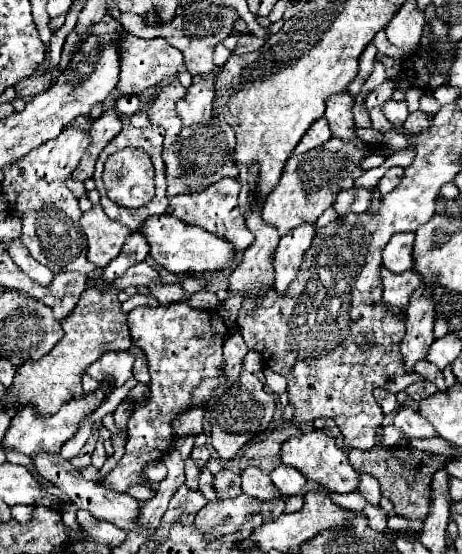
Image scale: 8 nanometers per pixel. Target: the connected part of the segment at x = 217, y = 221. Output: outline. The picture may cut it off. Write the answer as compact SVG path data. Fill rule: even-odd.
M225 177L219 183L213 183L211 187L207 187L205 191L197 193L197 195L177 195L171 203L167 213L175 215L177 219L181 219L187 225L197 225L221 239L227 239L233 247L237 247L237 253L243 253L251 243L253 243L253 235L245 225L245 217L239 213L237 207L237 195L239 195L239 181Z

